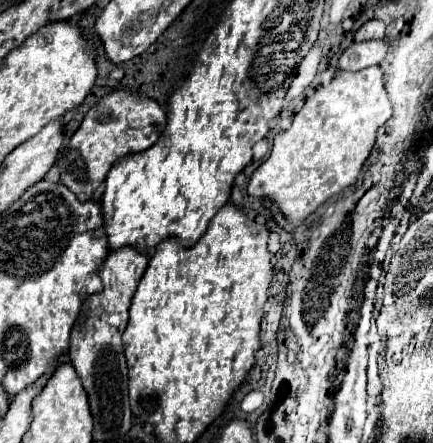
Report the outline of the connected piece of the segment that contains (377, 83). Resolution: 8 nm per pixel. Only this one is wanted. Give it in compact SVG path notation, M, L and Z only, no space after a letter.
M367 67L357 73L337 71L327 87L319 87L315 95L305 101L303 109L293 117L291 129L275 135L273 151L269 159L257 167L255 175L247 185L247 193L259 199L273 201L289 221L307 219L321 203L357 181L359 171L375 145L377 129L389 117L391 103L383 85L383 71L379 67Z

